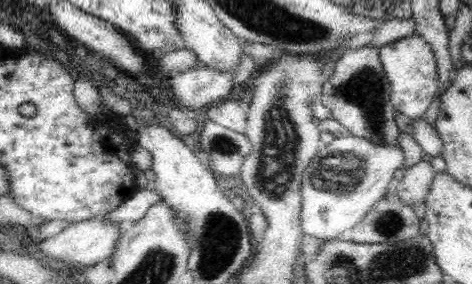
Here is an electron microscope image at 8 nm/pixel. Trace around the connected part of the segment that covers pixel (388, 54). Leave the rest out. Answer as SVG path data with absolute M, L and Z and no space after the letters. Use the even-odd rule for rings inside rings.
M416 34L391 42L378 49L379 62L391 86L391 99L396 111L409 119L423 119L437 87L435 58L431 48Z

